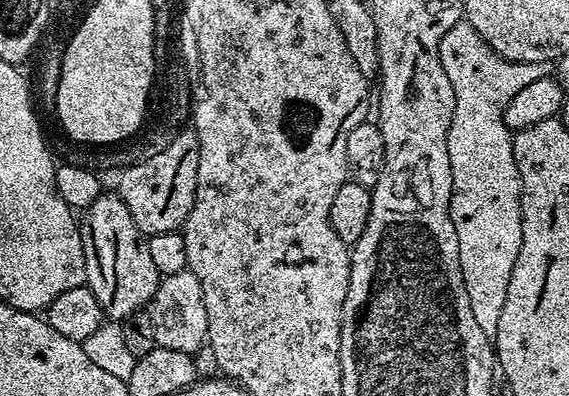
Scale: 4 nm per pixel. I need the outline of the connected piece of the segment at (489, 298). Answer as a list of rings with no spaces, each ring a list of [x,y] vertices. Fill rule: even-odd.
[[[462,19],[459,23],[455,23],[455,27],[451,27],[451,31],[447,31],[447,35],[443,35],[443,39],[439,43],[439,59],[443,63],[443,71],[447,71],[447,79],[451,79],[451,87],[455,91],[455,115],[451,119],[451,127],[447,131],[447,155],[451,159],[451,179],[453,180],[453,194],[449,200],[449,214],[455,223],[455,235],[459,235],[459,267],[463,271],[463,283],[467,287],[467,299],[471,299],[471,311],[475,314],[475,323],[479,323],[479,327],[483,330],[483,335],[487,335],[490,339],[496,338],[499,331],[499,315],[503,315],[503,302],[507,299],[507,283],[511,283],[511,271],[515,271],[515,259],[519,259],[519,247],[523,243],[523,223],[521,222],[521,180],[519,179],[519,171],[515,163],[515,155],[513,154],[513,138],[511,131],[505,125],[505,109],[511,103],[511,99],[515,95],[519,95],[519,91],[523,91],[523,87],[527,87],[527,83],[535,83],[535,79],[543,79],[547,76],[547,65],[544,61],[508,61],[505,57],[500,57],[494,49],[487,44],[479,35],[479,31],[475,31],[475,27],[471,27],[471,23]]]

